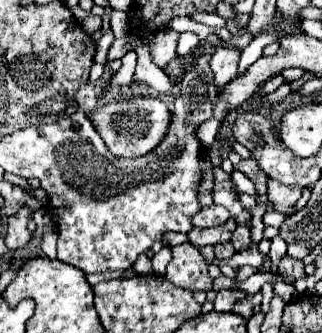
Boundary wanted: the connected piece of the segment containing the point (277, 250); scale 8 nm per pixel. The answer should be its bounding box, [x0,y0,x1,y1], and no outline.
[269,235,287,273]

